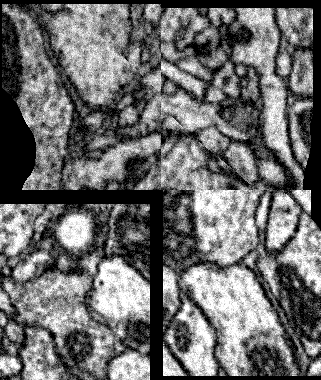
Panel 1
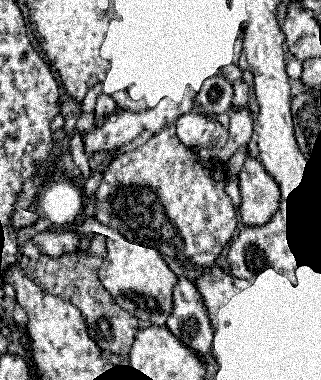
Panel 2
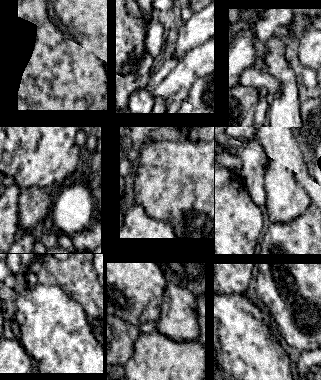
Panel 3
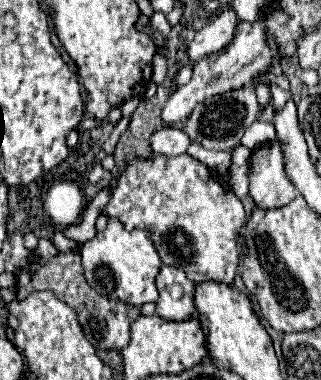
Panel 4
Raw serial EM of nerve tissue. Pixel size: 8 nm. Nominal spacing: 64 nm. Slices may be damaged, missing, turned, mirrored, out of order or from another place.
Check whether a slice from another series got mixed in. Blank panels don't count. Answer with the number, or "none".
none

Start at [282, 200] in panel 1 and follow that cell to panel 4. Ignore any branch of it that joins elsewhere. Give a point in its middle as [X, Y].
[270, 186]

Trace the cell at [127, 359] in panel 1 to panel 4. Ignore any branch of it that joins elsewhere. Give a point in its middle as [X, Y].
[158, 346]

